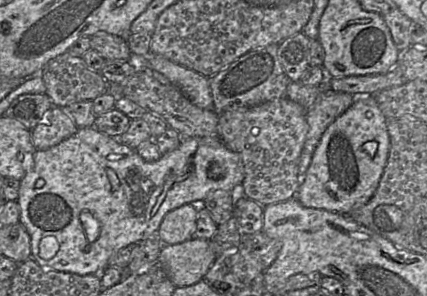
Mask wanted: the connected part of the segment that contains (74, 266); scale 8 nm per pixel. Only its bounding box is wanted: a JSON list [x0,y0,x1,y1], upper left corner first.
[17,127,244,275]

